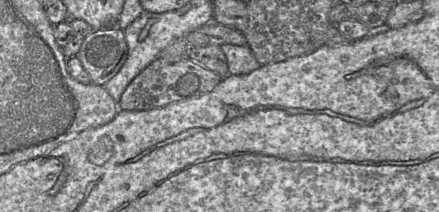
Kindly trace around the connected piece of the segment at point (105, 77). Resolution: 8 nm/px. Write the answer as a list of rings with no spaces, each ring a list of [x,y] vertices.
[[[110,27],[92,32],[84,38],[76,57],[89,74],[92,84],[106,84],[127,61],[124,31]]]

